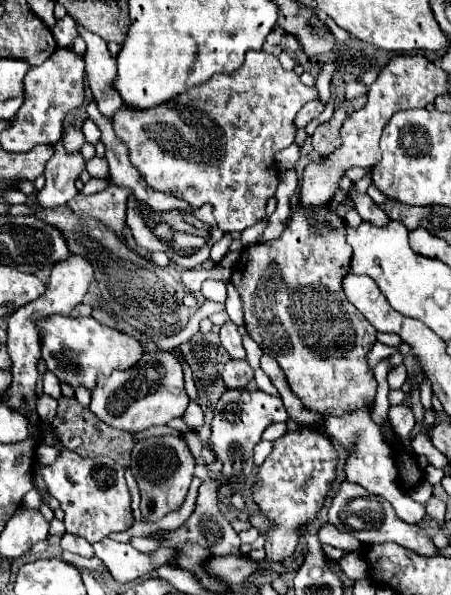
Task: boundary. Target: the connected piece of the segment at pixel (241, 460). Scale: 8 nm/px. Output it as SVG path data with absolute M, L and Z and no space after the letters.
M227 389L215 405L215 417L211 423L209 445L213 449L215 459L223 463L221 475L227 477L229 485L243 483L253 471L253 447L261 441L263 431L277 421L287 421L285 407L279 397L263 393L259 389Z

